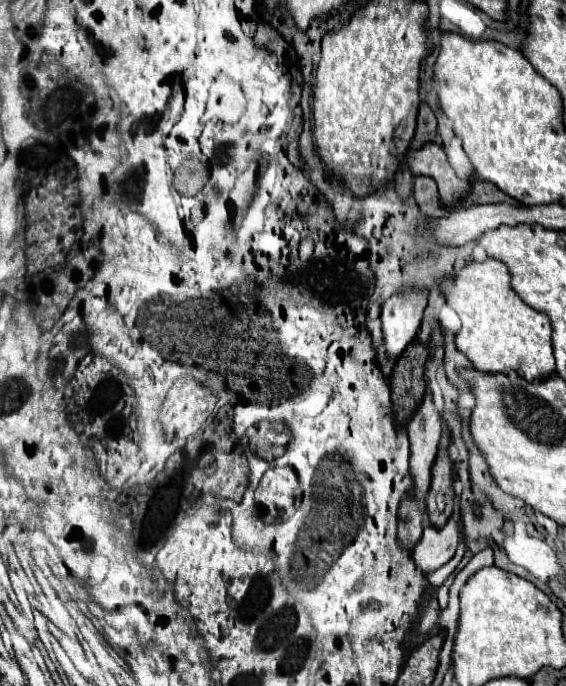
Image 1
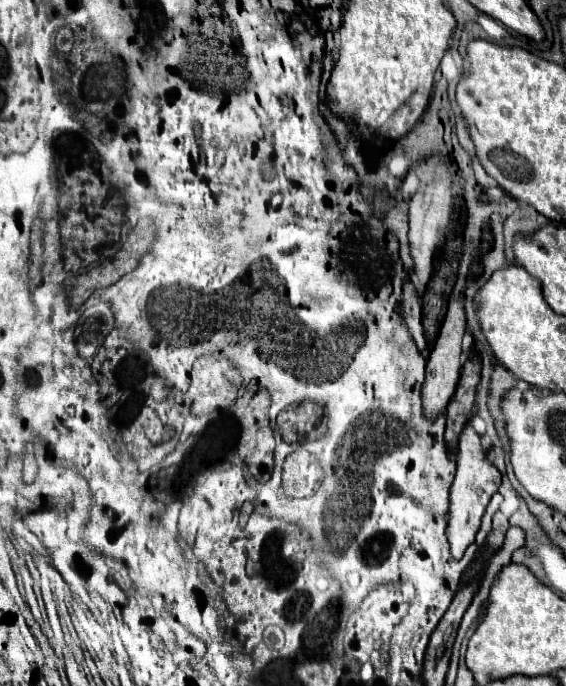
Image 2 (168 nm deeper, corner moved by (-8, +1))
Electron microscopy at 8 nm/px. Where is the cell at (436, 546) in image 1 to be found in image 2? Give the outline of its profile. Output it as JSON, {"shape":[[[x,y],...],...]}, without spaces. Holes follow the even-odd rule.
{"shape":[[[468,424],[466,432],[462,432],[460,450],[458,450],[458,470],[454,476],[454,482],[450,486],[450,502],[448,502],[448,524],[446,524],[446,538],[450,544],[450,554],[454,560],[460,560],[464,550],[474,542],[476,532],[480,530],[482,516],[486,512],[486,506],[494,492],[498,492],[500,486],[500,472],[488,462],[486,454],[480,446],[480,436],[474,432],[474,428]]]}

